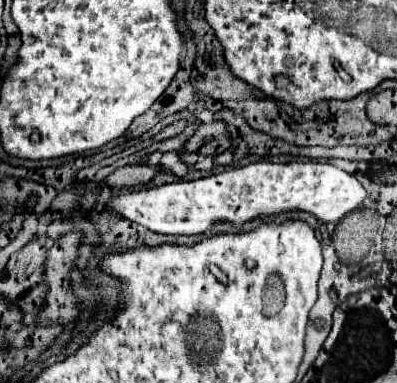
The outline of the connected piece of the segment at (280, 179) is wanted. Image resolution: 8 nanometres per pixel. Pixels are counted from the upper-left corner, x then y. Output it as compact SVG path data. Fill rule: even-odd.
M257 161L245 167L235 167L225 173L217 173L211 177L203 177L197 181L179 181L179 183L165 183L151 189L131 191L117 197L111 197L105 205L105 211L139 223L155 233L163 235L195 235L205 233L211 229L215 221L231 221L231 223L245 223L249 219L261 217L261 215L277 215L281 211L293 211L301 209L307 213L313 213L319 223L337 223L347 213L361 207L361 201L367 197L363 185L343 169L333 167L331 163L321 161L289 161L289 163L269 163L269 161Z

